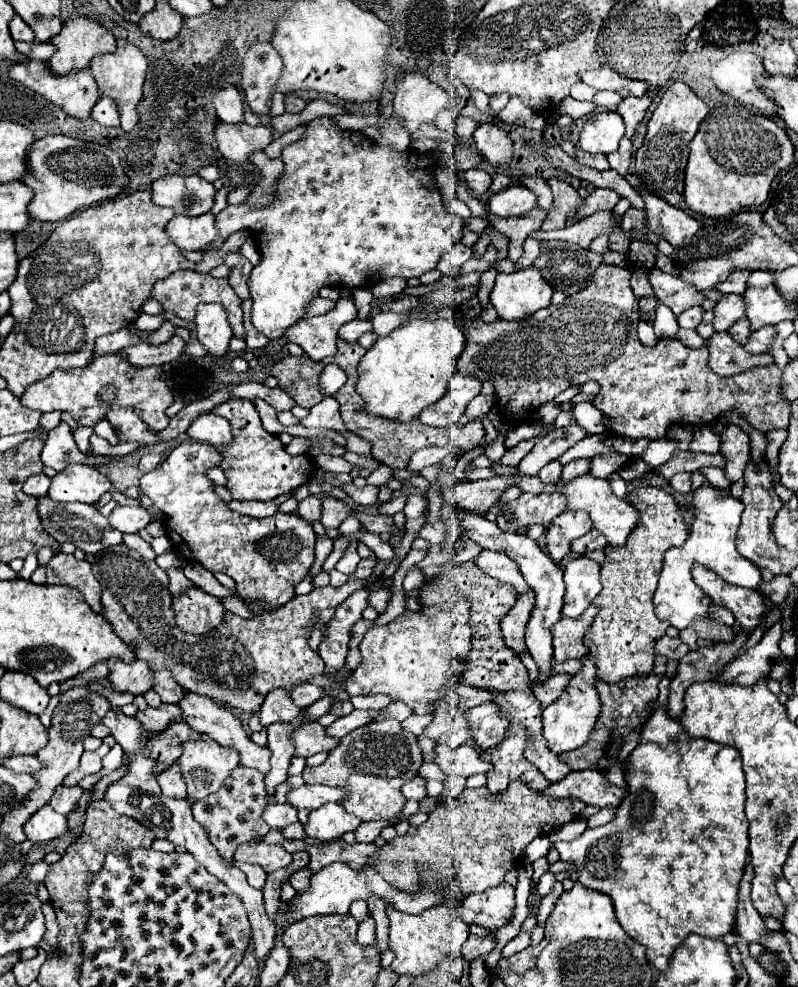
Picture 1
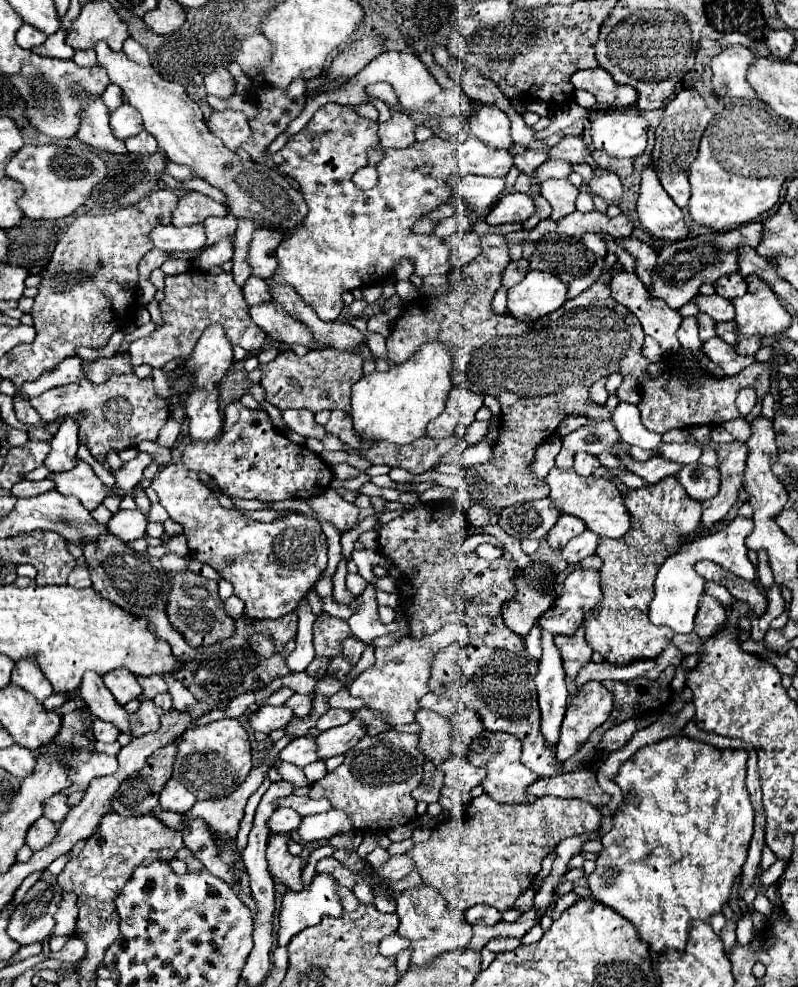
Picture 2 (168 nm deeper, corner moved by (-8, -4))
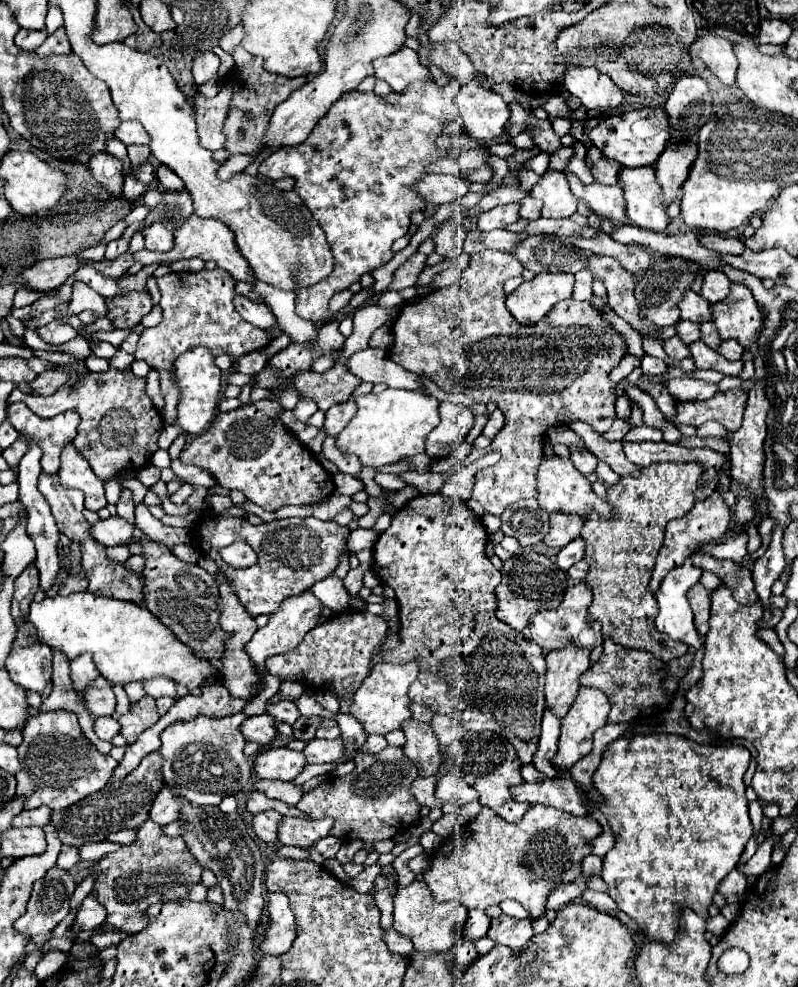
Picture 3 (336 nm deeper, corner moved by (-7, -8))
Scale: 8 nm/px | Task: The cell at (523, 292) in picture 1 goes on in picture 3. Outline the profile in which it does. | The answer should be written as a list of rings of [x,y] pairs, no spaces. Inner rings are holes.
[[[541,272],[507,296],[507,308],[517,322],[531,326],[539,322],[557,302],[571,298],[573,284],[575,276],[571,274]]]

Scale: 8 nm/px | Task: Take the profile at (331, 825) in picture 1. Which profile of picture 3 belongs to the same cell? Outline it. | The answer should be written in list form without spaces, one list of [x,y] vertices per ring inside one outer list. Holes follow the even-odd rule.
[[[283,818],[279,822],[277,838],[285,846],[299,846],[309,848],[317,840],[329,836],[329,830],[333,826],[331,818],[323,820],[311,820],[311,818]]]

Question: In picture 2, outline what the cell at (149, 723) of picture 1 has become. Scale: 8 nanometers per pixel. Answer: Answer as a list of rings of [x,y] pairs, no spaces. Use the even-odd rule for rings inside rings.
[[[142,700],[140,710],[132,714],[132,736],[144,736],[160,728],[164,710],[158,708],[152,700]]]

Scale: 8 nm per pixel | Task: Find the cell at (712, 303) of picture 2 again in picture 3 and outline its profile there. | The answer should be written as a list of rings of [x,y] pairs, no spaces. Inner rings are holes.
[[[685,290],[683,298],[679,300],[679,310],[681,310],[681,320],[689,322],[707,322],[711,320],[711,304],[693,290]]]

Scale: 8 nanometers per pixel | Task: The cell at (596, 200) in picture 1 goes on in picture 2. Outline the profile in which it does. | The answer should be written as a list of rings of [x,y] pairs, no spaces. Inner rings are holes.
[[[608,172],[604,176],[594,176],[592,182],[588,184],[588,190],[592,194],[598,194],[600,198],[604,198],[606,204],[620,204],[620,198],[624,194],[624,186],[622,186],[620,178],[612,172]]]

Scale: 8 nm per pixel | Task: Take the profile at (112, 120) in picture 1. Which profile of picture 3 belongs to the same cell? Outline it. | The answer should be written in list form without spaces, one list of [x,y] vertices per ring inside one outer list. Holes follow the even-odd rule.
[[[121,122],[121,126],[115,130],[117,140],[121,140],[125,146],[131,144],[149,144],[151,138],[149,134],[143,130],[143,126],[139,126],[139,122]]]

